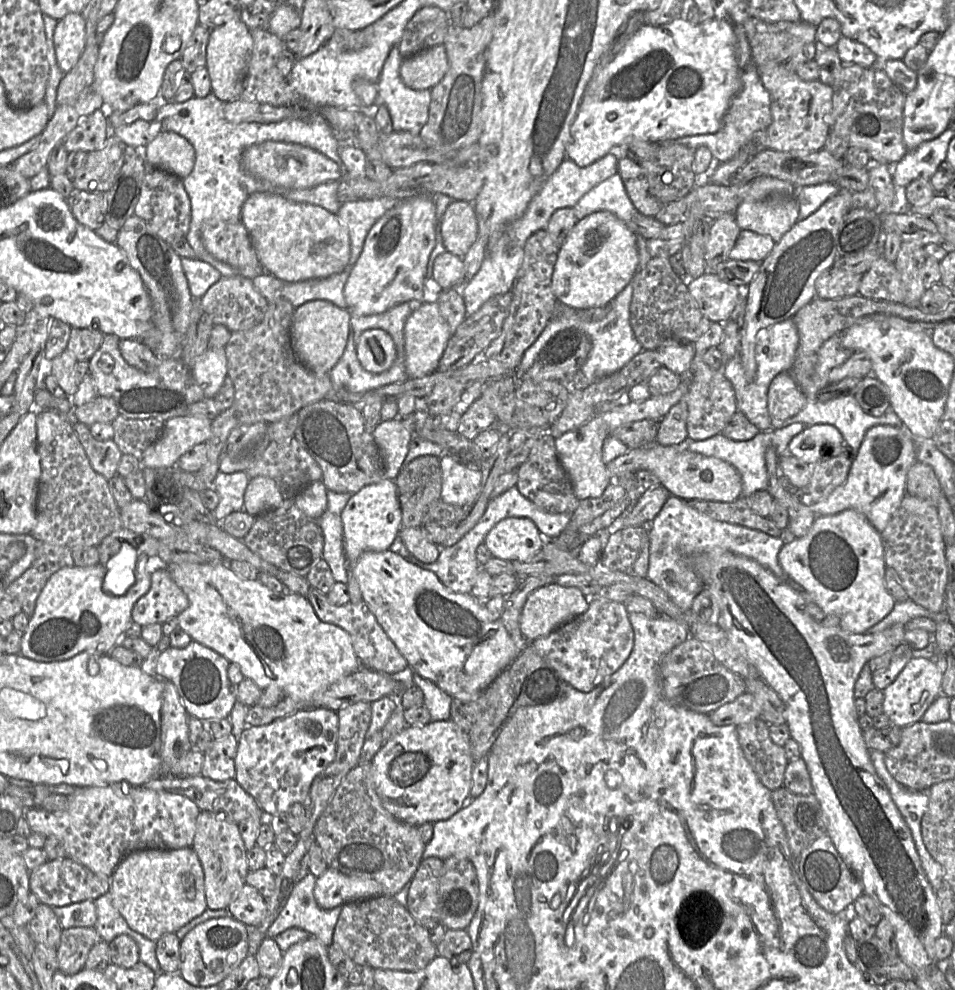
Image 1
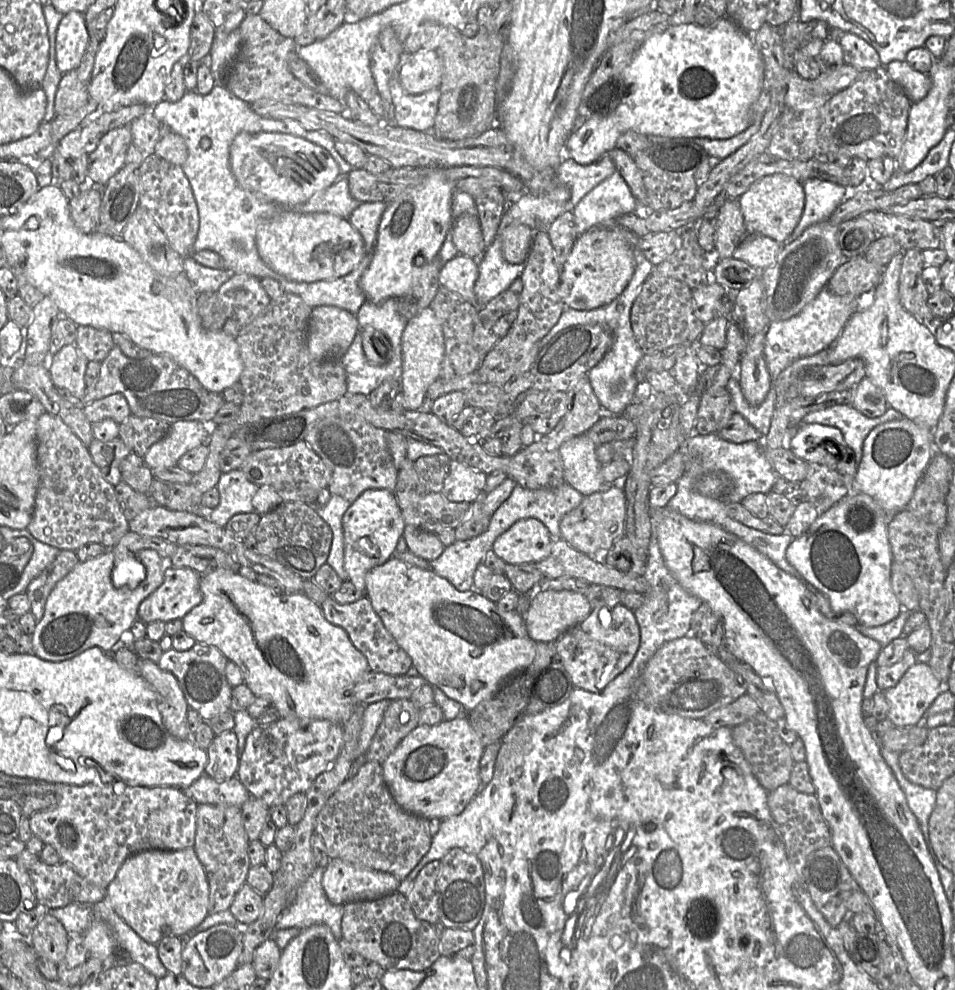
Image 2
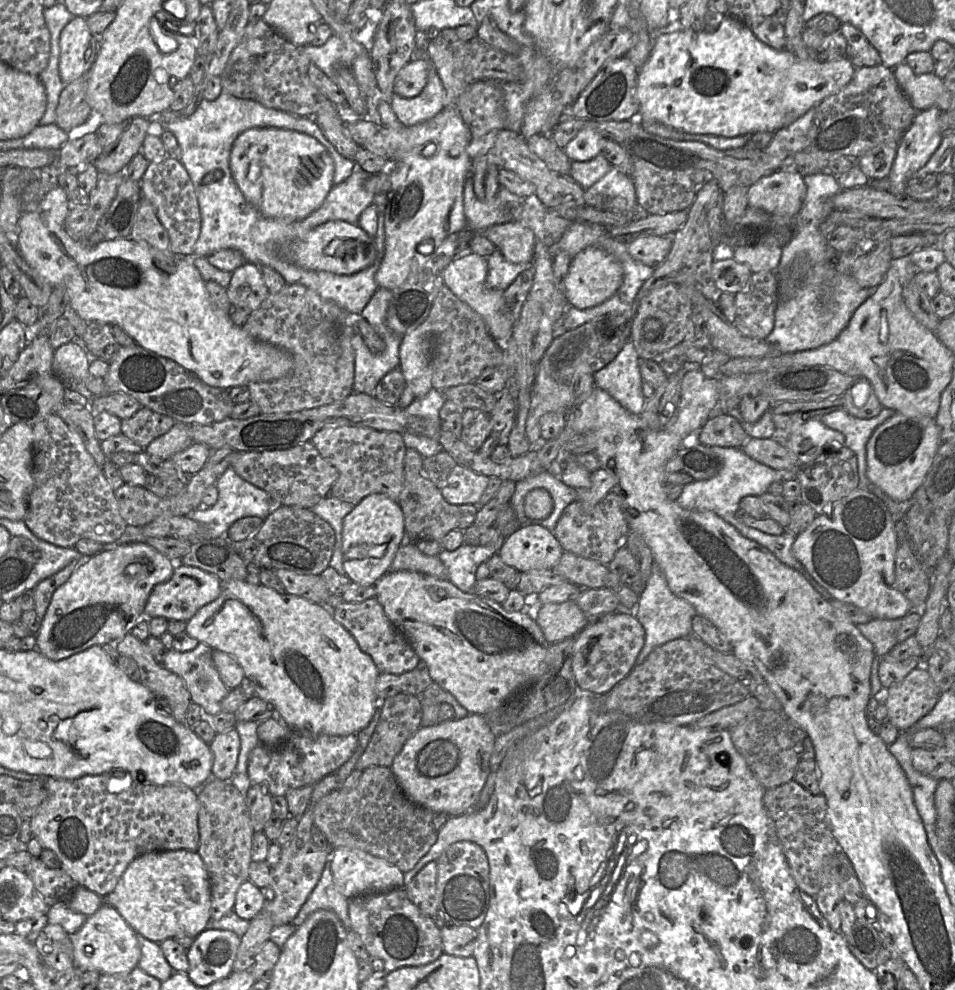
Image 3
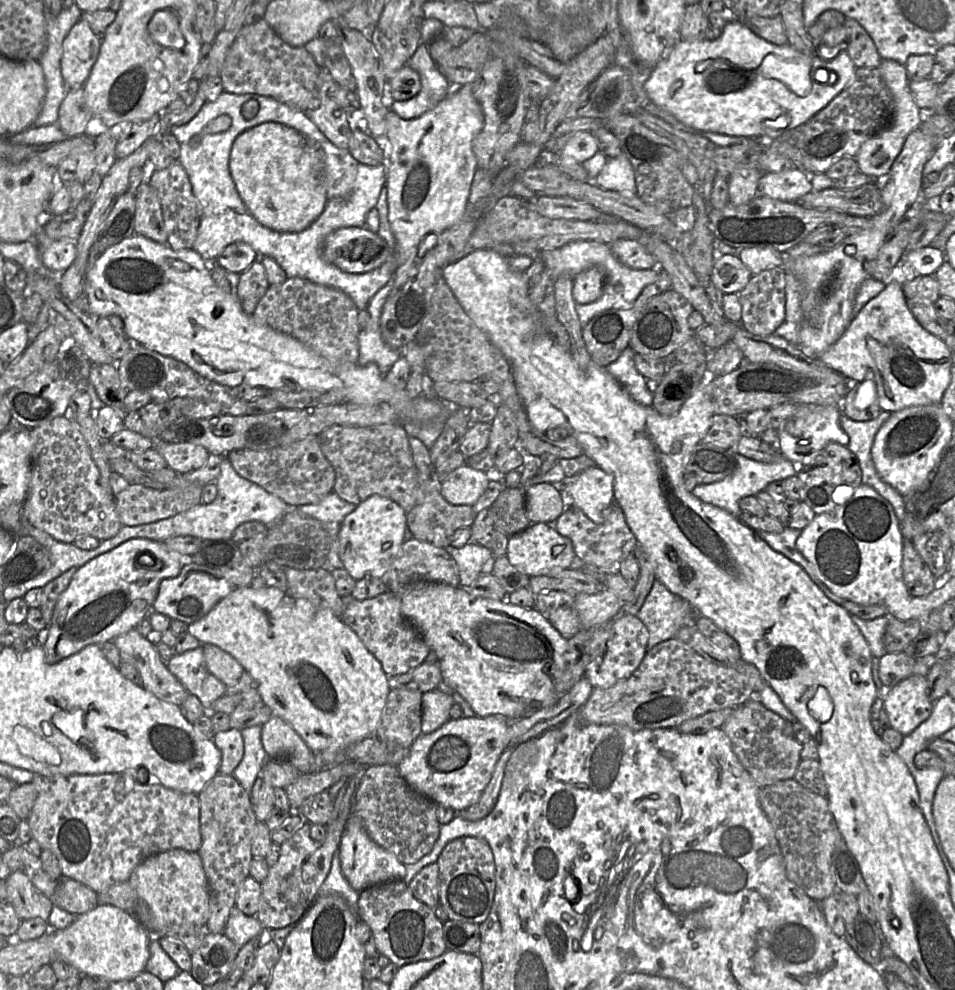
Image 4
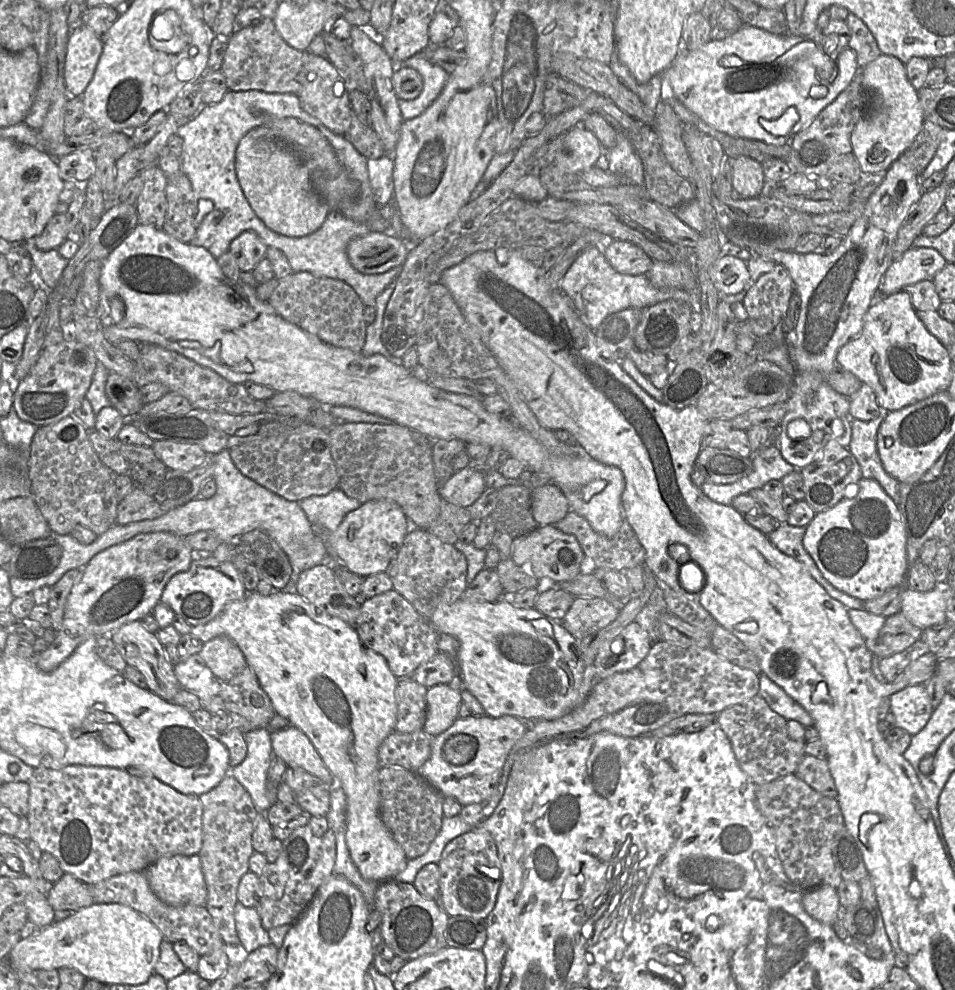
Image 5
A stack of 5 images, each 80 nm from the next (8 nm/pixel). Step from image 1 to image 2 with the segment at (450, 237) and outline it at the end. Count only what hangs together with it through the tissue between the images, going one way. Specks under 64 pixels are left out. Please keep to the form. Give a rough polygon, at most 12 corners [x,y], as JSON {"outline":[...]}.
{"outline":[[478,216],[454,219],[451,239],[460,255],[481,259],[486,246]]}

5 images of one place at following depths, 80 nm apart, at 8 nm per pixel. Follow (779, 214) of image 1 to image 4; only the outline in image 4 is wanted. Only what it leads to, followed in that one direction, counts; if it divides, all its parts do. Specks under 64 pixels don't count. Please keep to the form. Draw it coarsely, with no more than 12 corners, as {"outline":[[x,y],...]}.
{"outline":[[802,169],[763,173],[758,195],[795,202],[812,191]]}

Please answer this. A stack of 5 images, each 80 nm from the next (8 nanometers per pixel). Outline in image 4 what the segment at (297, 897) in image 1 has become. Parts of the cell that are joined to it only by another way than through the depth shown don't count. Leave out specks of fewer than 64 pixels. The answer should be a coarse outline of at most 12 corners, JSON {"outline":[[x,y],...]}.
{"outline":[[338,849],[317,898],[341,896],[357,917],[359,893],[345,879]]}

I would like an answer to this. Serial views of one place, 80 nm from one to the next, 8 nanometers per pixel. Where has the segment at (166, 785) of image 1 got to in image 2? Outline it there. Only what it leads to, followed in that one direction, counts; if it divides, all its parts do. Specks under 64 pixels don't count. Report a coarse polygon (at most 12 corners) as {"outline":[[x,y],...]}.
{"outline":[[203,774],[182,791],[197,804],[242,807],[250,793],[235,776]]}

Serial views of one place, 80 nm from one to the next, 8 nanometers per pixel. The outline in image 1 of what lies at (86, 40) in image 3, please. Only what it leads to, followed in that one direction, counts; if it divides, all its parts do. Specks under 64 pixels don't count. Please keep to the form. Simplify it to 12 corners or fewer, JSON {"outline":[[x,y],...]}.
{"outline":[[68,13],[55,27],[57,64],[65,74],[85,48],[85,20]]}

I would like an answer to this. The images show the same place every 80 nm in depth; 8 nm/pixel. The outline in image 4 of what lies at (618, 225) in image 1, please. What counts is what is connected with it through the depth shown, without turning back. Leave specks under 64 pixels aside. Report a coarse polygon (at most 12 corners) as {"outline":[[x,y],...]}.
{"outline":[[592,266],[573,278],[577,304],[598,300],[606,274]]}

